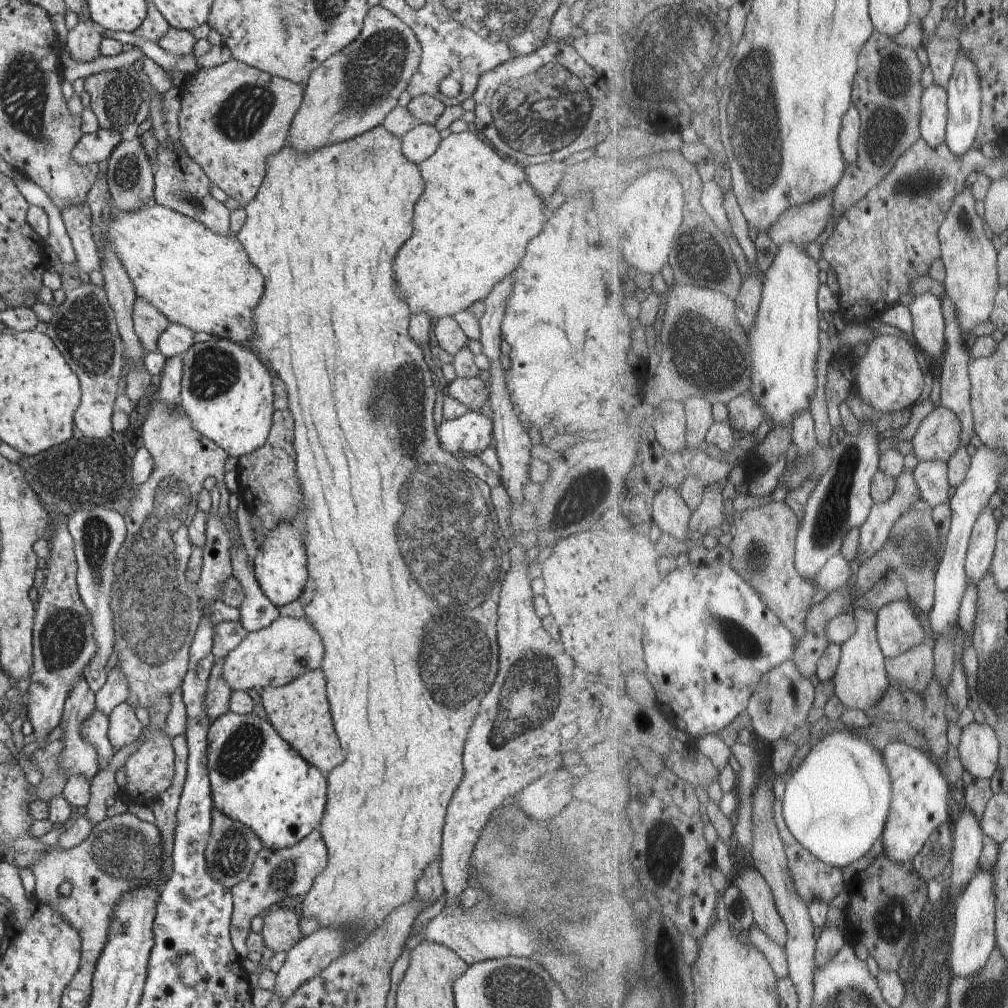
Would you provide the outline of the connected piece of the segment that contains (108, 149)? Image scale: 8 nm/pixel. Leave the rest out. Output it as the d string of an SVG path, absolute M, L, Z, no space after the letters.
M102 128L92 134L83 134L72 149L72 160L80 166L108 161L112 151L122 142L121 134L119 130Z

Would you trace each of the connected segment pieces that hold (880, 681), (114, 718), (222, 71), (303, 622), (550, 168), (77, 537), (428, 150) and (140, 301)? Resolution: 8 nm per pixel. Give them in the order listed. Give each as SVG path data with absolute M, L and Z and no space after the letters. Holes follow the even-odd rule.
M858 610L859 631L843 646L843 659L836 676L837 694L845 702L848 709L870 712L889 694L893 686L891 672L884 652L879 631L879 614L872 611Z
M124 701L111 710L107 735L115 749L137 740L142 730L142 723L128 702Z
M233 58L210 70L200 69L188 75L180 90L182 98L184 92L186 98L192 96L192 100L188 102L183 100L180 109L180 146L202 167L212 185L218 186L245 207L256 196L266 176L267 158L288 142L291 122L302 104L304 86L269 75Z
M279 616L270 626L249 632L223 664L223 677L233 691L281 687L307 672L320 669L324 643L315 626L306 618Z
M547 161L535 165L525 165L524 169L528 182L542 200L546 200L554 194L556 186L560 184L560 180L564 176L564 164L562 162ZM550 174L554 174L554 176L550 176Z
M94 508L94 510L78 511L70 514L68 530L72 535L77 558L77 587L91 616L93 639L97 646L96 654L84 667L83 676L90 688L97 693L107 681L106 666L108 658L115 648L115 622L111 600L115 581L115 562L127 535L125 517L108 508Z
M419 123L401 138L401 149L410 162L420 165L436 152L440 141L435 125Z
M142 297L136 298L133 308L133 327L146 352L158 352L160 333L166 330L170 323L161 310Z

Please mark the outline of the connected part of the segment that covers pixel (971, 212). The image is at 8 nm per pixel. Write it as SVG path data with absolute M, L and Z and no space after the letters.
M971 187L957 198L951 213L942 225L943 259L947 264L947 292L956 301L960 322L965 332L971 332L980 323L990 321L1001 291L999 267L1001 252L994 240L986 234L986 219L978 214L978 199Z

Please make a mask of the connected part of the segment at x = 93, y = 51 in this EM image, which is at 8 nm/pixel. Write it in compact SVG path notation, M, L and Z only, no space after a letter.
M87 8L80 15L76 27L68 31L64 47L70 52L71 58L78 63L88 62L101 55L99 46L103 36L100 34L100 25L97 26L89 16Z

